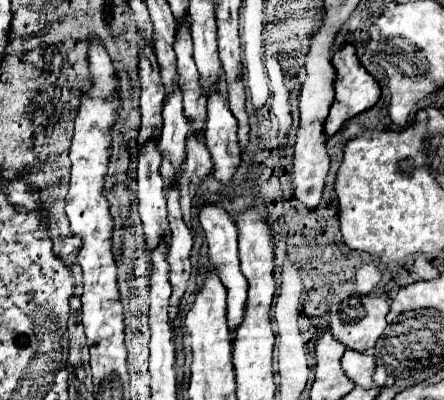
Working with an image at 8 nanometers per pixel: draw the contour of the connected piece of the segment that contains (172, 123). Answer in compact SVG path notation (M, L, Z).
M178 85L164 101L162 119L162 135L158 139L158 149L162 153L160 173L164 183L170 185L176 181L176 169L180 169L180 161L184 161L184 137L190 133L190 123L182 109L182 93Z

